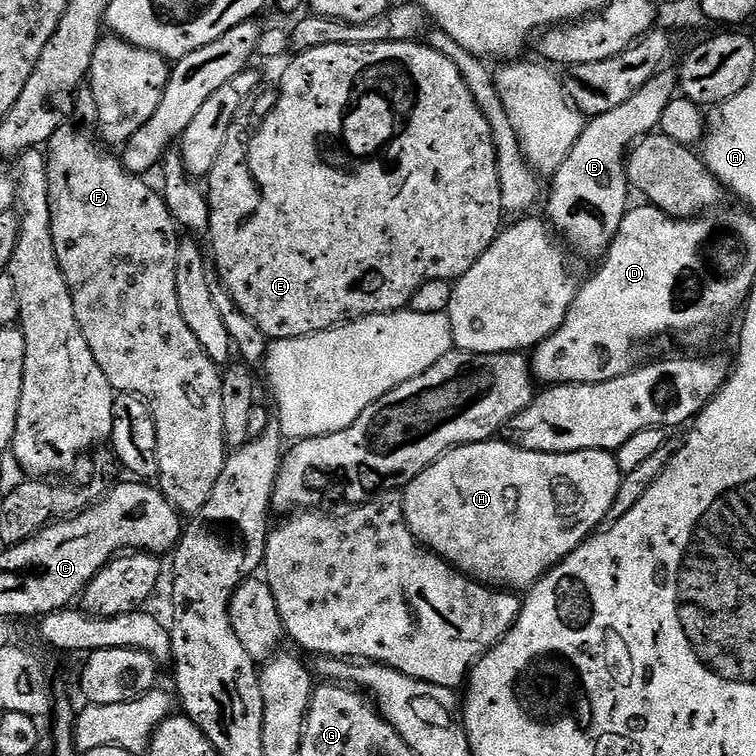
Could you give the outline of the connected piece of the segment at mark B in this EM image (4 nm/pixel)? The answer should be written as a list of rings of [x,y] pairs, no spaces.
[[[661,70],[654,78],[650,78],[650,82],[646,82],[646,86],[642,86],[642,90],[634,94],[634,98],[626,98],[622,106],[614,110],[606,110],[606,114],[601,116],[591,117],[585,123],[578,142],[574,142],[570,154],[566,154],[566,162],[562,162],[562,166],[558,166],[558,170],[550,178],[552,189],[548,192],[549,217],[547,216],[547,219],[558,233],[559,239],[571,251],[573,248],[584,260],[596,262],[607,256],[608,248],[618,234],[618,226],[622,226],[622,218],[630,207],[630,201],[628,201],[630,185],[624,169],[626,157],[632,145],[640,137],[655,133],[661,127],[666,106],[678,96],[677,73],[668,71]]]

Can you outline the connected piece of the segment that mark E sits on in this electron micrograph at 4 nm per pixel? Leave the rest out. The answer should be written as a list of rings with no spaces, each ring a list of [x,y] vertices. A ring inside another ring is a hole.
[[[388,40],[380,44],[318,46],[318,50],[306,50],[291,58],[293,60],[280,80],[280,97],[261,122],[260,129],[245,144],[237,138],[229,139],[206,177],[210,210],[206,239],[212,243],[210,260],[215,275],[218,280],[220,275],[219,283],[230,294],[238,310],[242,310],[269,341],[312,336],[362,316],[407,309],[420,288],[435,280],[455,282],[464,276],[466,270],[490,250],[506,220],[490,122],[486,122],[486,114],[478,110],[470,86],[466,86],[462,74],[458,74],[458,66],[454,66],[446,54],[438,54],[438,50],[426,42]]]

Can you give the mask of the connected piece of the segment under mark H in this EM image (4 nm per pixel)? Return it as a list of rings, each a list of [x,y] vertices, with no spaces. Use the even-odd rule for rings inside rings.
[[[493,438],[484,440],[481,444],[467,444],[461,448],[454,448],[442,458],[435,460],[429,468],[422,470],[422,474],[418,474],[418,478],[414,478],[403,489],[404,513],[406,514],[406,522],[412,533],[416,535],[417,540],[429,552],[435,552],[440,559],[451,564],[457,572],[463,572],[465,576],[475,580],[476,583],[486,584],[489,588],[497,590],[520,590],[516,588],[521,588],[521,590],[527,590],[533,584],[537,584],[553,566],[563,562],[579,544],[583,544],[608,520],[610,506],[614,506],[614,498],[618,498],[621,475],[615,455],[610,452],[599,452],[598,450],[571,452],[570,454],[531,452],[530,450],[516,448],[503,439]]]

